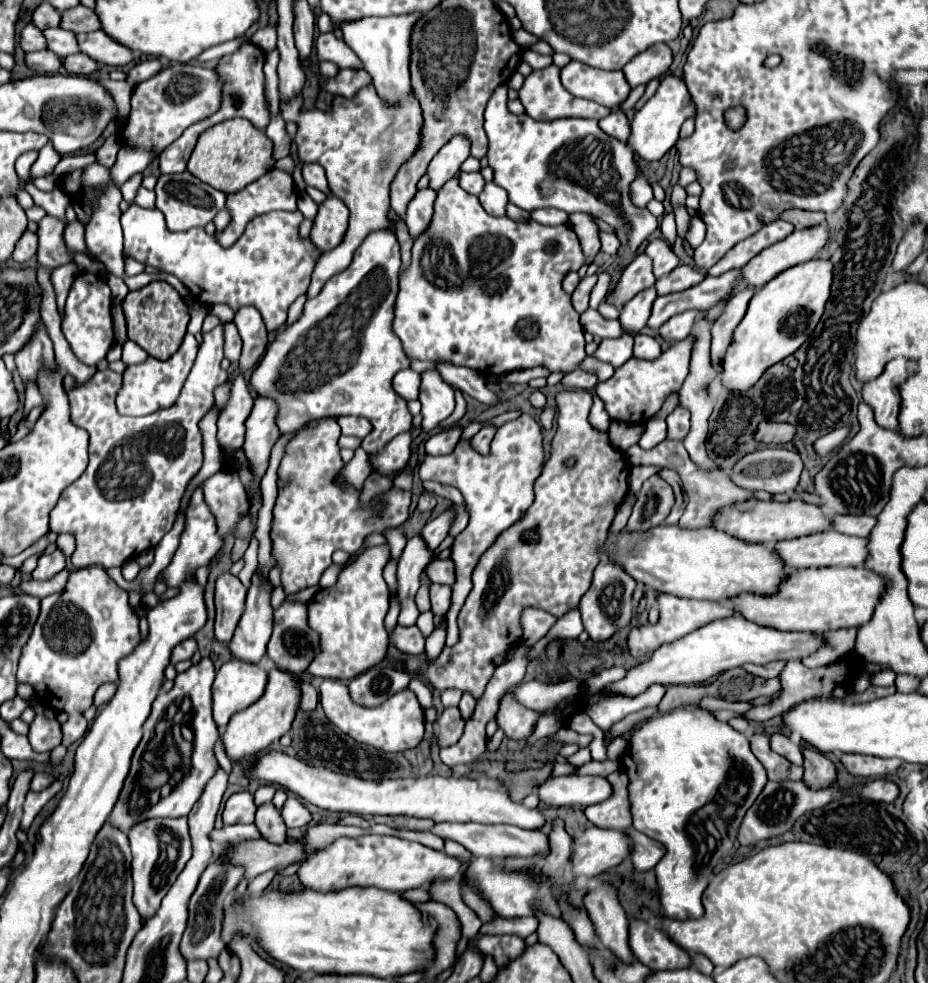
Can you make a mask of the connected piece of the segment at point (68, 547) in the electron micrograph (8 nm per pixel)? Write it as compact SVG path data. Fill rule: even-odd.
M64 533L58 536L57 538L57 548L60 548L66 557L71 557L73 554L76 543L75 543L75 537L71 533Z

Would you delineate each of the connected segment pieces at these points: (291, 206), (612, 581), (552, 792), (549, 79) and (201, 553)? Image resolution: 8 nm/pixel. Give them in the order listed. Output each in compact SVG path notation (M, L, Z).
M272 168L268 174L264 174L260 180L252 182L244 190L230 194L226 198L226 210L230 212L230 222L222 232L216 232L216 238L218 238L220 246L224 246L224 248L232 246L240 238L246 224L254 216L260 216L260 214L266 214L266 212L272 212L272 210L296 210L296 188L294 188L292 174L278 170L278 168Z
M600 558L600 564L594 570L594 580L590 590L582 596L580 600L580 614L582 614L582 624L584 630L590 634L594 642L606 642L610 640L616 632L622 628L630 626L634 604L632 604L632 594L634 594L634 580L622 572L614 562L608 558Z
M552 776L540 782L534 790L540 802L552 808L560 806L590 806L606 800L612 788L606 778L600 776Z
M554 64L542 68L542 70L532 70L532 74L524 80L522 88L518 90L518 96L520 96L520 102L524 104L526 114L534 120L556 120L556 118L570 118L570 116L600 120L600 118L608 116L608 112L610 112L610 108L606 108L606 106L600 106L590 100L580 100L580 98L574 98L572 94L568 94L564 90L564 86L560 84L560 68L556 68Z
M198 488L192 494L190 504L186 508L186 520L188 520L188 524L184 528L184 536L180 538L180 548L176 550L176 556L172 558L172 564L162 572L162 576L156 578L156 580L164 580L164 584L168 584L168 588L178 588L188 574L196 572L200 566L210 564L210 560L216 556L216 552L222 546L222 540L217 534L216 518L212 516L208 504L204 502L202 488Z

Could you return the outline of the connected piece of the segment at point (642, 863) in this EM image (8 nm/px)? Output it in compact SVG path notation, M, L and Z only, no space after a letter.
M630 828L626 832L628 832L628 836L632 836L632 856L630 858L634 862L634 868L636 870L652 870L664 856L664 846L634 828Z

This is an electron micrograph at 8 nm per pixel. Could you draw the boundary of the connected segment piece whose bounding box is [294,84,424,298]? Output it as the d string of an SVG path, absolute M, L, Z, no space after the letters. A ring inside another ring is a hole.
M368 84L356 92L354 98L334 96L328 110L310 108L298 112L298 160L304 164L316 162L326 170L330 190L336 198L340 198L350 210L350 226L344 234L344 240L338 248L326 252L316 262L312 272L312 282L308 288L308 298L314 298L322 286L338 272L346 270L354 258L354 252L360 248L364 238L374 230L392 230L402 248L402 266L408 266L410 248L414 244L408 226L404 222L394 222L388 218L390 200L388 200L388 184L392 184L392 176L400 170L400 164L420 148L420 128L424 124L424 116L420 112L420 104L414 96L400 104L388 104L382 100L374 88Z

